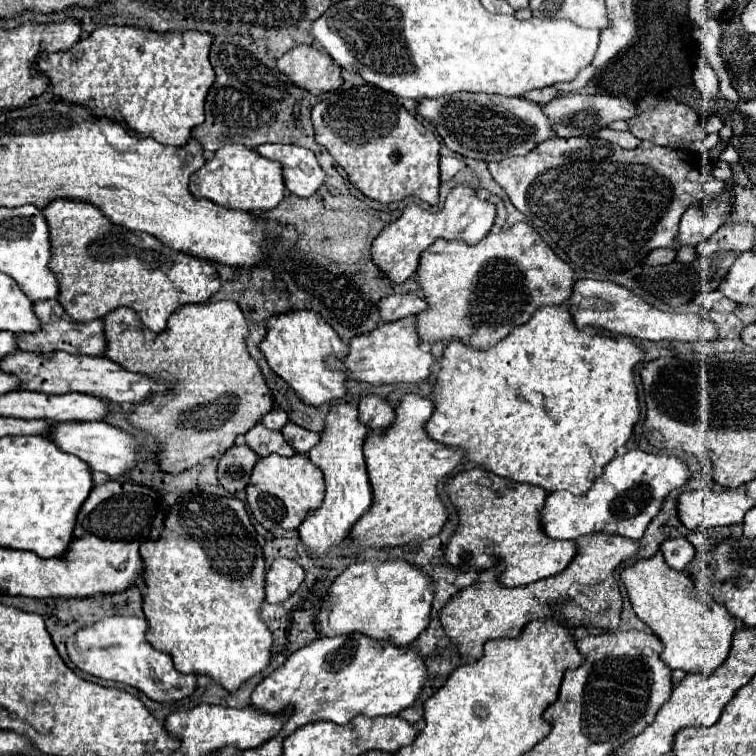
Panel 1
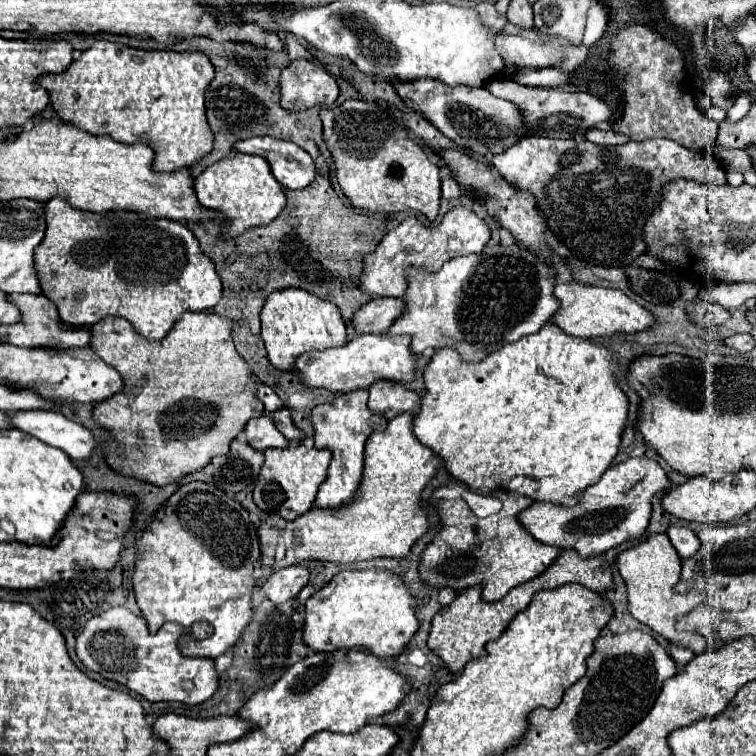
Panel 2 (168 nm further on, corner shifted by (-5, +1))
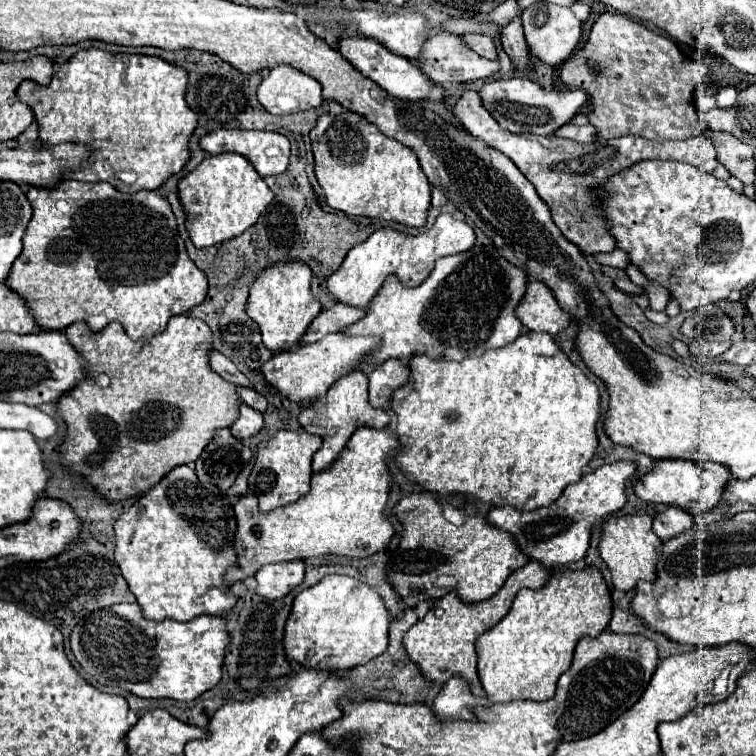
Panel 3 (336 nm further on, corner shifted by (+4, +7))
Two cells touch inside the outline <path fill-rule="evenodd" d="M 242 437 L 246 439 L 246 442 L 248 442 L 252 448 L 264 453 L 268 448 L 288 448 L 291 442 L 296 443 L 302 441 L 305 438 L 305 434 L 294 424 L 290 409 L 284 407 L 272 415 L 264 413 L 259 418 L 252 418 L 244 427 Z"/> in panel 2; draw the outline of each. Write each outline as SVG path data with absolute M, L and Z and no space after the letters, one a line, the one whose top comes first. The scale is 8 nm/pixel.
M284 407L271 415L276 428L284 434L288 441L293 443L300 442L305 438L305 434L302 430L298 429L291 418L290 409Z
M264 413L259 418L252 418L244 427L242 437L252 448L264 453L268 448L288 448L291 441L276 428L273 418Z

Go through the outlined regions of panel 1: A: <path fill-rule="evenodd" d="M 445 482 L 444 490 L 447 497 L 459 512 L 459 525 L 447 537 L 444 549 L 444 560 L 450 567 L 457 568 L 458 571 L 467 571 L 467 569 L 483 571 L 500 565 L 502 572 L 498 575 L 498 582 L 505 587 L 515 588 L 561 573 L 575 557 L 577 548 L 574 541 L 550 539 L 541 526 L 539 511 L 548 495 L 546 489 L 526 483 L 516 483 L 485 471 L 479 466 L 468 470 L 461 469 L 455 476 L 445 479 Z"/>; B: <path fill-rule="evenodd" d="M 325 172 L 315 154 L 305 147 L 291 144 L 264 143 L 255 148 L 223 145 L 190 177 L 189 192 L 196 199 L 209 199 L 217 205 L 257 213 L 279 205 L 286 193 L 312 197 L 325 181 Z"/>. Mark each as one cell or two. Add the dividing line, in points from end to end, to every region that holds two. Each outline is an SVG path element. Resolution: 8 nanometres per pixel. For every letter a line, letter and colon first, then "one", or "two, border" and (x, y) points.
A: one
B: two, border (253, 148), (279, 165), (283, 184), (287, 192)

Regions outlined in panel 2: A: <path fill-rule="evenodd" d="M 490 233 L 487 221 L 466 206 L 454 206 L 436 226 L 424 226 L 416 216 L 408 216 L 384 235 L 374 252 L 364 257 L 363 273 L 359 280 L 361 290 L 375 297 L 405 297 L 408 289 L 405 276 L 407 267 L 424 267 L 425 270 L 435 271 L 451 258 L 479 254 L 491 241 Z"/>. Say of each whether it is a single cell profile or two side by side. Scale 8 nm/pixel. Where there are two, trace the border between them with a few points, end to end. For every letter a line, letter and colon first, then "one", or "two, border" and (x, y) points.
A: one

